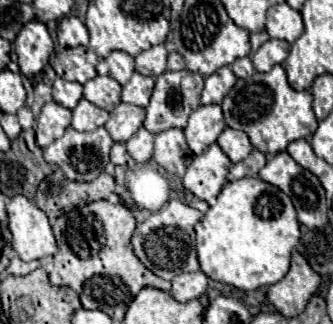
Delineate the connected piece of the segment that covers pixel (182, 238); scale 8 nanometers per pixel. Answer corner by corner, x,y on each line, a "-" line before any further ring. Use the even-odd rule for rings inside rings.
178,199
168,201
160,211
152,213
144,223
136,227
132,237
136,257
158,277
172,281
180,273
198,271
198,255
194,243
194,225
202,219
202,213

